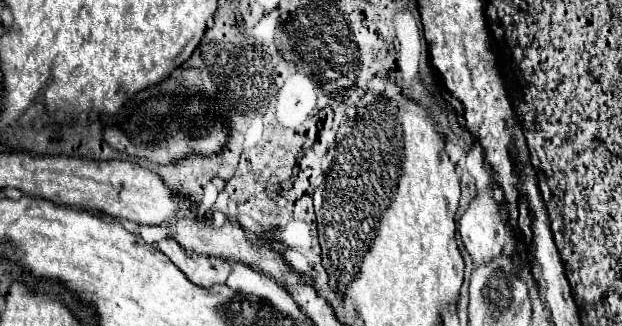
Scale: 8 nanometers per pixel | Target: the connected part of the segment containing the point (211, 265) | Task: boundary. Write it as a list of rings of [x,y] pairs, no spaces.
[[[174,238],[160,240],[156,244],[156,248],[162,250],[164,254],[168,254],[170,262],[176,264],[188,276],[188,280],[194,282],[196,286],[210,288],[214,284],[224,284],[230,274],[230,266],[222,258],[194,254],[194,252],[182,248]]]

